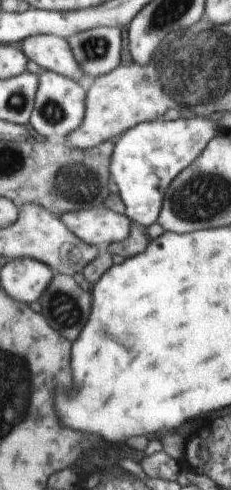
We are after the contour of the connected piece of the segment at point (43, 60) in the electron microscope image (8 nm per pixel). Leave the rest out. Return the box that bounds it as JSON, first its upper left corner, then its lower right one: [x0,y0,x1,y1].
[21,35,85,82]

